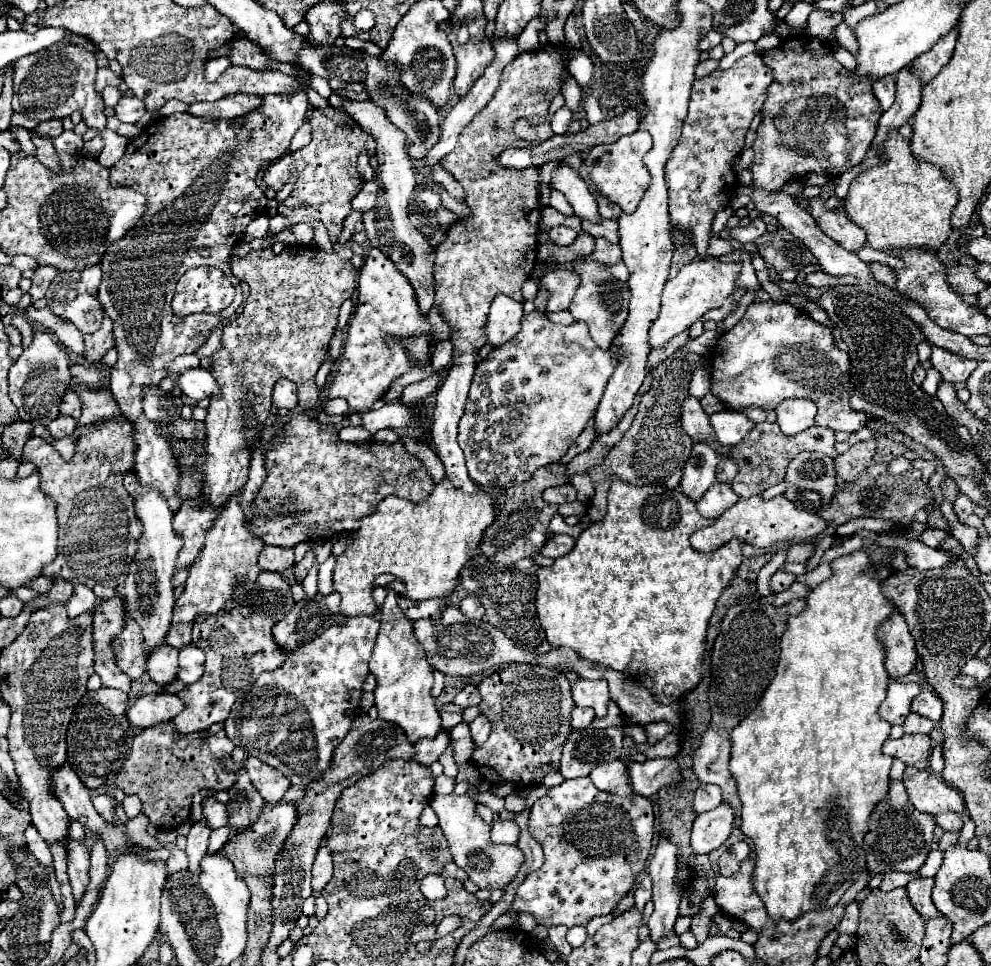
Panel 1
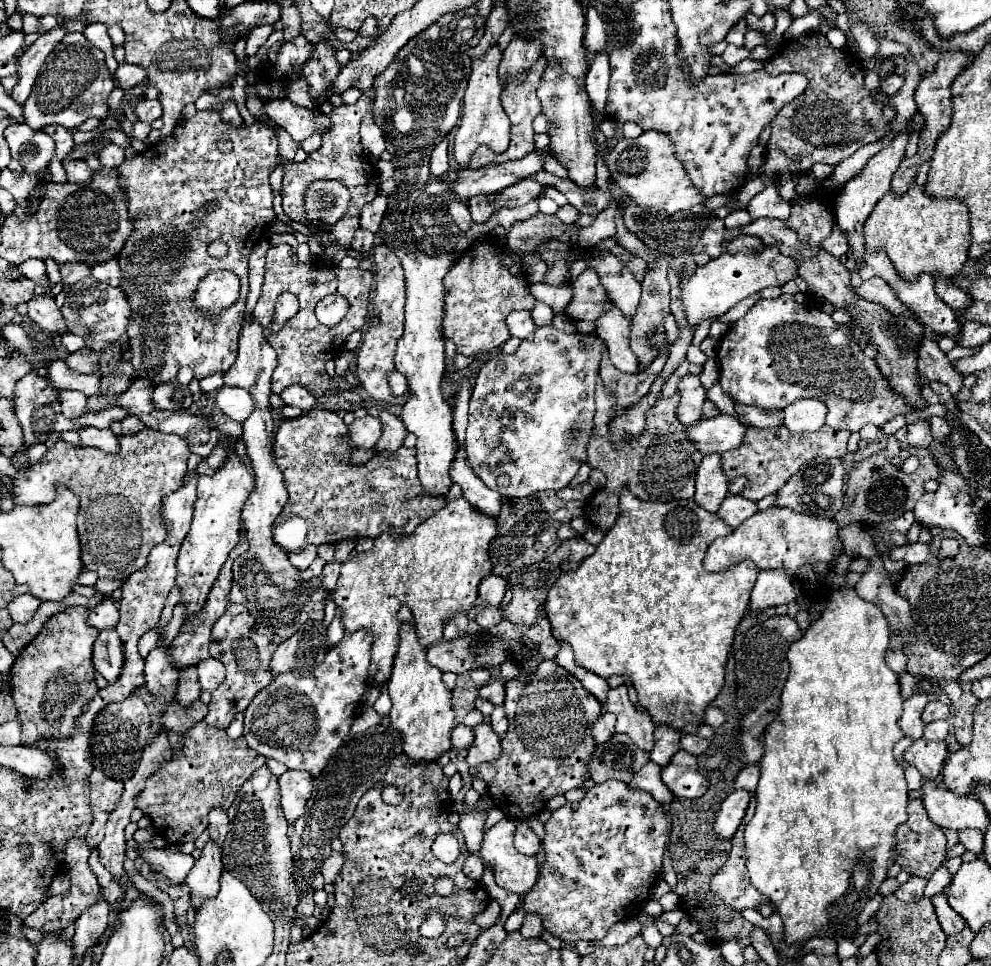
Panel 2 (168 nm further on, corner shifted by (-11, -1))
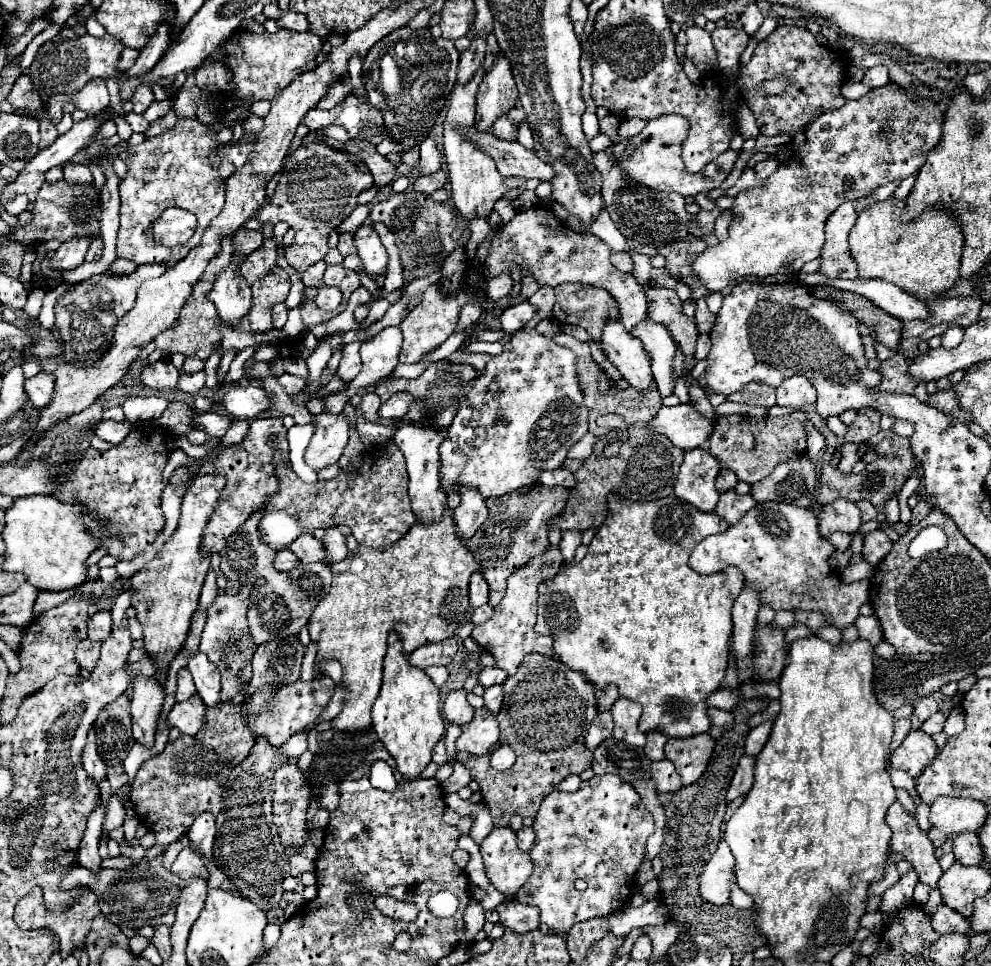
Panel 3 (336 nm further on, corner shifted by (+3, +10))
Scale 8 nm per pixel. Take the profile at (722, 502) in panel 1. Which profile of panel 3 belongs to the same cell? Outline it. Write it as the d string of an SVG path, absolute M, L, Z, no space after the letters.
M727 490L719 496L719 502L717 502L717 508L715 508L715 514L719 514L725 522L733 524L733 522L739 522L739 518L751 510L755 506L755 500L751 494L747 496L741 496L737 494L735 490Z

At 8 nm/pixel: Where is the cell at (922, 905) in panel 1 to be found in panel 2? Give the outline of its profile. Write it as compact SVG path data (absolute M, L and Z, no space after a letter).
M943 893L935 895L931 901L933 901L933 905L935 905L937 919L939 919L943 931L945 931L947 935L951 935L951 933L959 933L963 927L967 927L967 923L965 923L965 921L951 909L951 905L947 903L947 897L945 897Z

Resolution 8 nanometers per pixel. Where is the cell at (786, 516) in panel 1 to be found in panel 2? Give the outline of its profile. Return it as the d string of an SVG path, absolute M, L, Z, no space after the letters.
M771 507L767 511L759 511L757 515L749 517L749 521L745 521L731 535L715 539L707 549L703 567L709 573L719 573L719 571L729 569L731 565L751 559L759 571L783 569L791 573L793 577L797 577L799 581L805 581L801 585L807 593L815 593L817 587L825 585L823 581L829 575L831 559L843 553L837 531L839 527L833 519L811 517L805 513L795 513L785 507Z

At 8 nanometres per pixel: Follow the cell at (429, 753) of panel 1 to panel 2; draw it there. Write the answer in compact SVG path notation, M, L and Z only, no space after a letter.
M457 725L455 731L453 731L453 749L465 749L465 747L471 747L473 743L473 729L467 727L467 725Z

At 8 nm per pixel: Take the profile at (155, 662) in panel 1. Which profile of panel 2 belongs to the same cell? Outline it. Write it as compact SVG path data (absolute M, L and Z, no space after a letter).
M195 667L183 669L179 675L177 703L179 705L191 705L191 701L197 701L199 695L201 695L201 685L197 681L197 669Z

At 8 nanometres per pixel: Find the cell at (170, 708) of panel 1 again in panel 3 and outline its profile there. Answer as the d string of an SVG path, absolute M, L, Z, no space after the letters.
M193 694L189 700L177 702L171 708L167 716L167 724L171 728L179 728L181 734L197 734L197 730L205 722L203 716L205 716L205 704L197 694Z

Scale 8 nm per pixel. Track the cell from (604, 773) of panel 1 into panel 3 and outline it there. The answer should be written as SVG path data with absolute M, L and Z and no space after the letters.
M659 760L659 762L651 762L651 778L657 784L657 792L673 792L677 788L681 788L681 778L675 772L675 766L669 760Z

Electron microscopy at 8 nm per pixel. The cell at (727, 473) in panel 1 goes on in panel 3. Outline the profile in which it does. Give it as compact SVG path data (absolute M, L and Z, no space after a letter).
M725 468L719 472L719 476L717 476L717 480L715 480L715 488L717 488L719 492L733 490L733 488L735 488L735 484L737 484L737 476L735 476L733 472L725 470Z

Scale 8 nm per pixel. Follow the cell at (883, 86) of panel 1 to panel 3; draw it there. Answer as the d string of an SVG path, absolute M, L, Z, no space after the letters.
M873 66L865 72L863 80L861 80L865 86L869 88L879 88L879 86L885 86L889 84L889 74L887 74L887 66Z

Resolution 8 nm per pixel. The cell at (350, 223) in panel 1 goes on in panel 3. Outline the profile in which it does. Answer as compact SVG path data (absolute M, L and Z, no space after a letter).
M341 232L341 234L339 234L339 244L337 244L337 248L339 248L339 252L341 252L343 256L355 254L355 238L353 238L353 234Z

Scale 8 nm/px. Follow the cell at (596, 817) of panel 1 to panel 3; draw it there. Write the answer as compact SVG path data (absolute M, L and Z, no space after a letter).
M605 774L581 782L579 790L575 792L553 790L549 796L545 796L533 820L533 830L535 844L529 850L533 874L519 888L515 898L523 904L537 906L541 912L541 922L547 924L553 932L565 934L569 928L573 928L573 924L609 916L629 902L635 872L645 858L645 842L653 834L655 826L635 788L615 774Z

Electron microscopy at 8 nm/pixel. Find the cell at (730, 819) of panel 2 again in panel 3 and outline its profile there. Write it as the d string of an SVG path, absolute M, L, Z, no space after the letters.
M745 756L739 760L735 776L733 776L733 780L729 784L729 790L727 790L727 802L733 802L735 798L739 798L739 796L743 796L751 790L753 762L755 762L755 758L745 758Z

